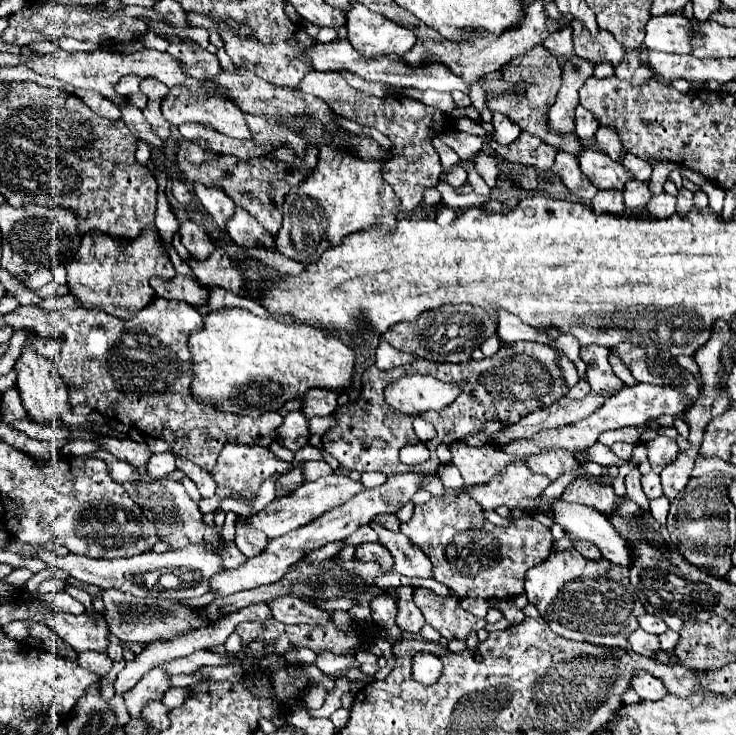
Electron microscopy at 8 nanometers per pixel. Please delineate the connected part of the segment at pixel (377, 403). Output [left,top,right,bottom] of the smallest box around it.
[322,366,438,476]

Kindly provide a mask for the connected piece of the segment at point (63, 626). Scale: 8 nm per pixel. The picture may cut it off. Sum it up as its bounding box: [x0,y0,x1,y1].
[44,610,110,652]

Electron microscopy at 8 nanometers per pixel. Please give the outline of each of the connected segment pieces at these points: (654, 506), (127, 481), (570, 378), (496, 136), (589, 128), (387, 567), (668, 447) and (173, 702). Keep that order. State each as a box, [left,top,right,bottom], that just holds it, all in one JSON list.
[[650,496,670,527],[87,450,247,569],[556,350,578,386],[490,112,520,146],[576,106,598,140],[356,542,394,572],[646,436,678,474],[164,688,190,710]]

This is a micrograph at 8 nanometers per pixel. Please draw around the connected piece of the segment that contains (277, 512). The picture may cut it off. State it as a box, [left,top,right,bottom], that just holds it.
[236,474,364,538]

